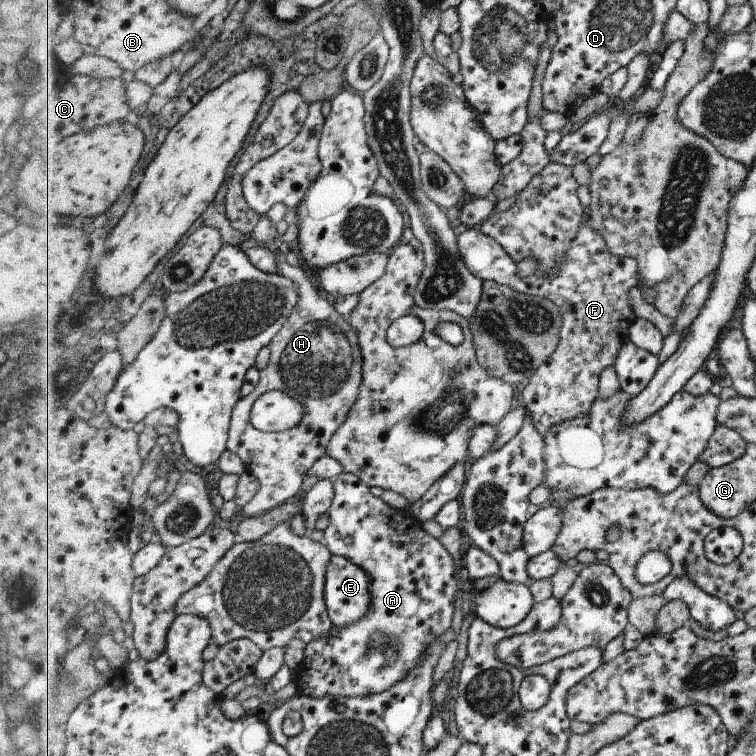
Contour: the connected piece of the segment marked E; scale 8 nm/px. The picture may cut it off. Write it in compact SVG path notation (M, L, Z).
M334 555L329 562L328 577L325 582L325 598L329 616L335 627L356 625L365 618L368 606L372 604L372 575L361 566L341 555Z

